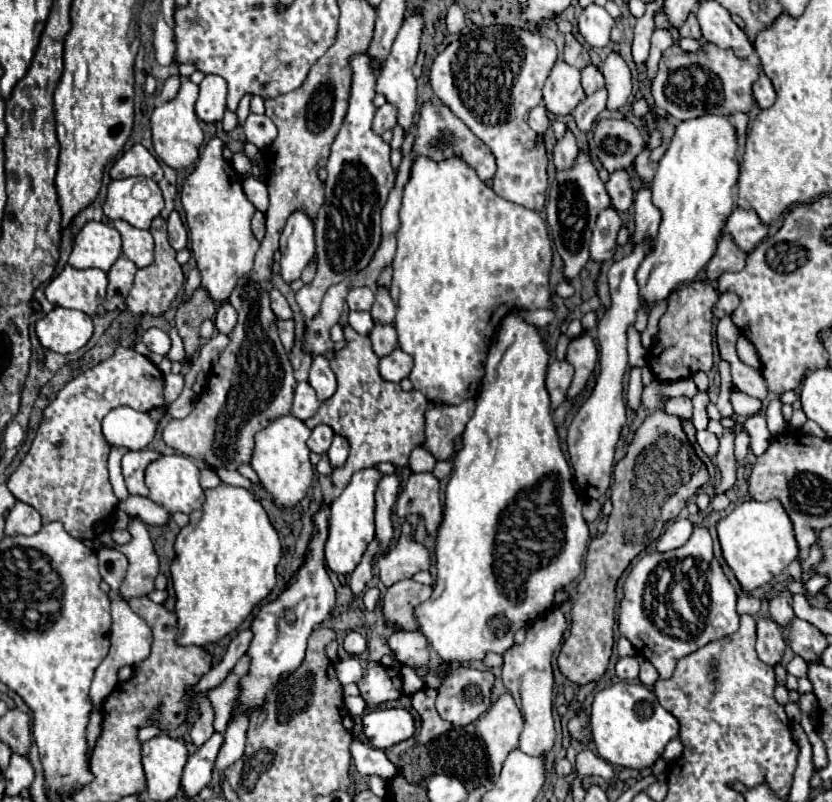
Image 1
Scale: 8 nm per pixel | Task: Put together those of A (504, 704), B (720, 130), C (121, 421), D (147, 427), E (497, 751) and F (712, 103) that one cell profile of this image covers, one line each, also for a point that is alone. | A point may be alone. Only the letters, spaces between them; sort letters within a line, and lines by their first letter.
A E
B
C D
F

